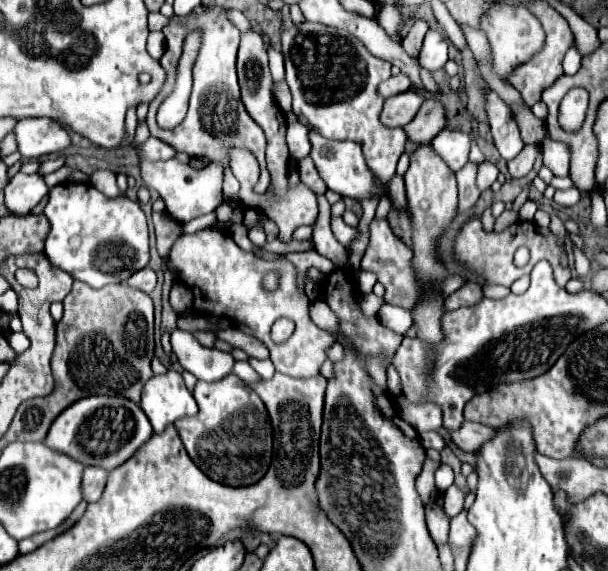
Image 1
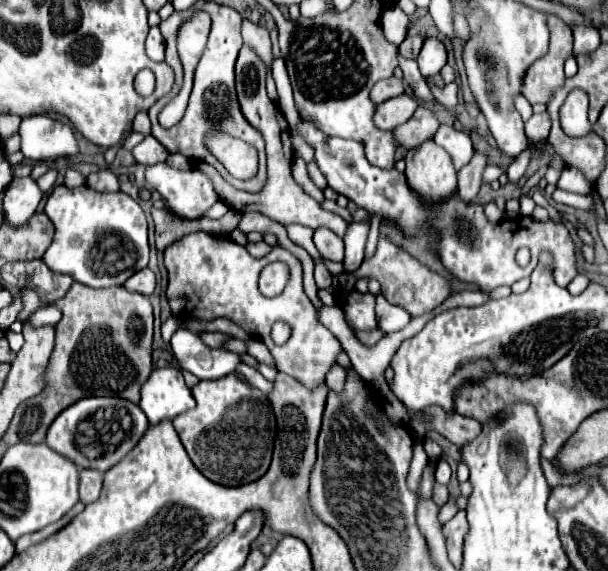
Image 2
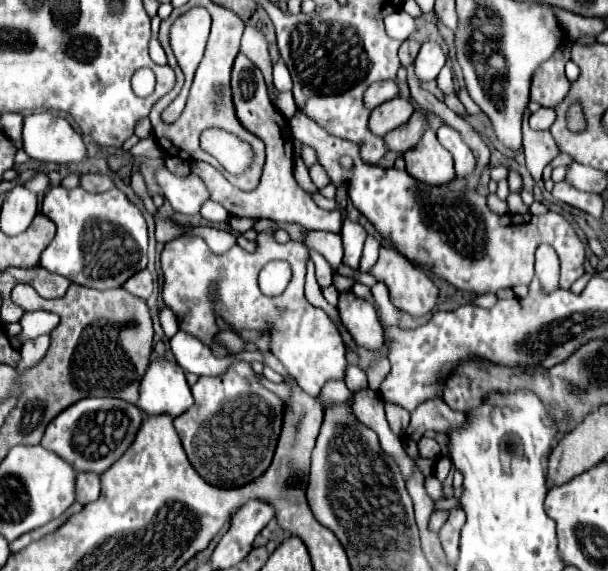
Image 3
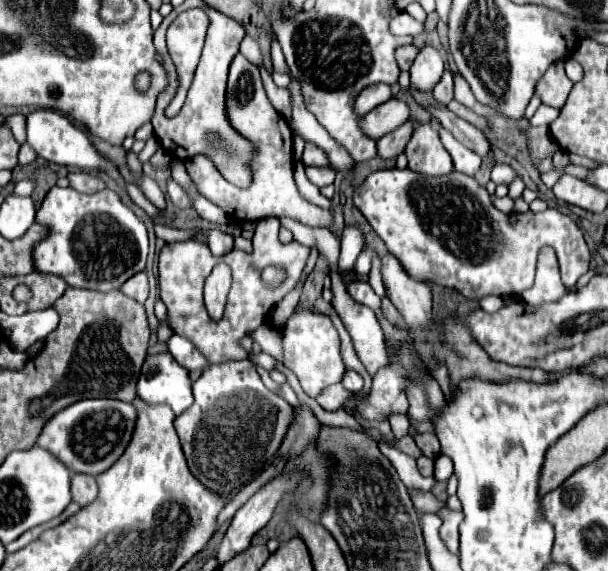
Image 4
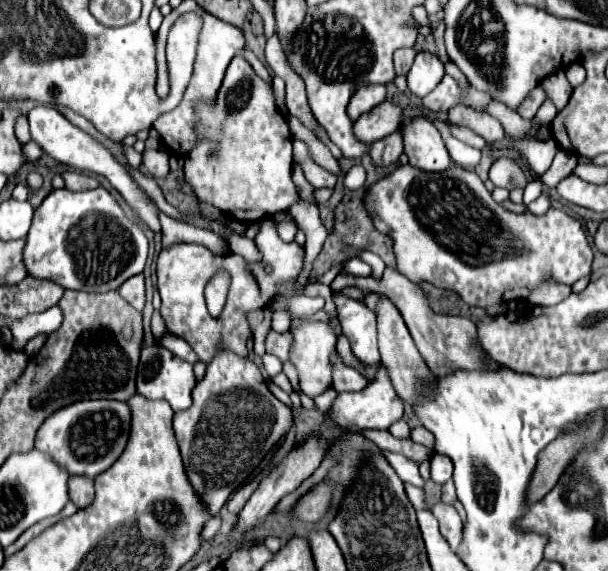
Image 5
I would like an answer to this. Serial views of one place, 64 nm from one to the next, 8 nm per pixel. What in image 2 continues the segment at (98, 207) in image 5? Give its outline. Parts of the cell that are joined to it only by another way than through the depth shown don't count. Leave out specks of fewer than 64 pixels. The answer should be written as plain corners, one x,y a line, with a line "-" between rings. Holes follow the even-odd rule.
54,186
44,208
56,232
44,254
44,262
72,276
76,282
90,288
108,288
124,284
134,272
148,264
148,230
146,214
136,200
124,192
104,194
88,186
68,188

